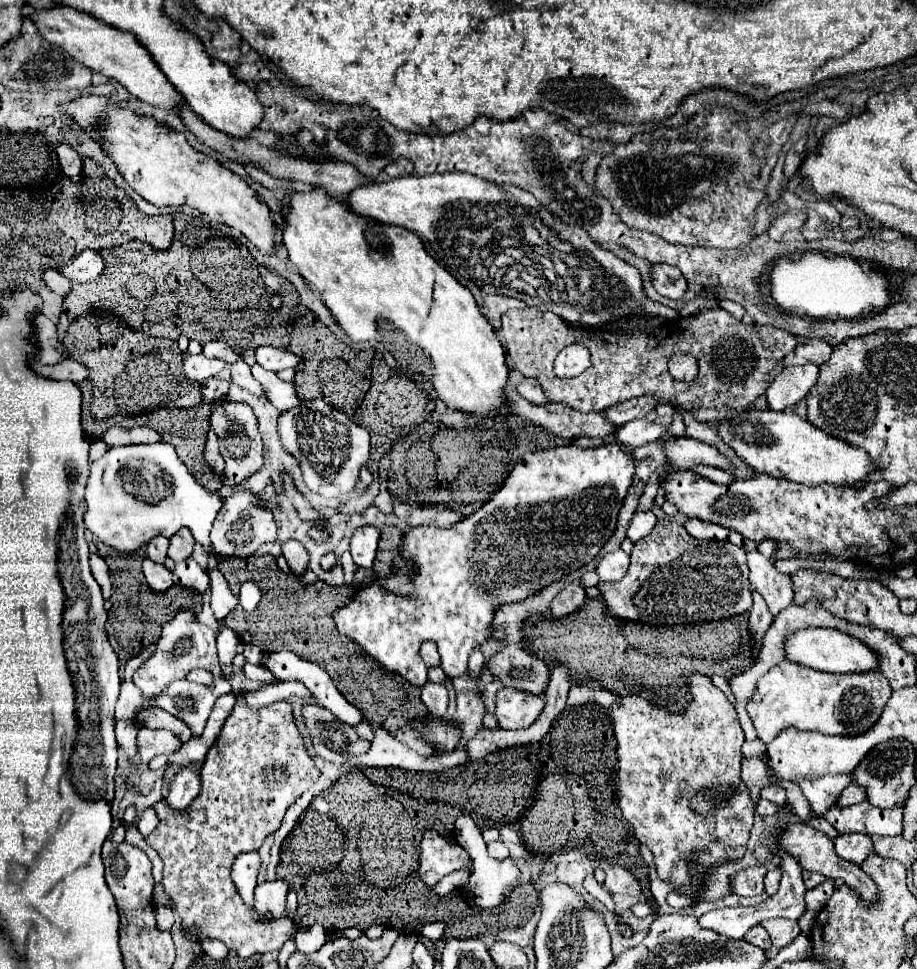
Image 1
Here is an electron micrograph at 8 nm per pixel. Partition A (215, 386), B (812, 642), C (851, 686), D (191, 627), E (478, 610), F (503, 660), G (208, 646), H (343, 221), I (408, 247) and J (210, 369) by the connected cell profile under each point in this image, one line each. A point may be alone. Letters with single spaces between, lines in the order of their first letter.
A
B
C
D G
E
F
H I
J

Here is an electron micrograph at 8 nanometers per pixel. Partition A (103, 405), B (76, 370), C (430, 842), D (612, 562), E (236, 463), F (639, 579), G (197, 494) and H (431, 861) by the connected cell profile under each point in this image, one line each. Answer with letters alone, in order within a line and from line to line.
A
B
C H
D
E
F
G

